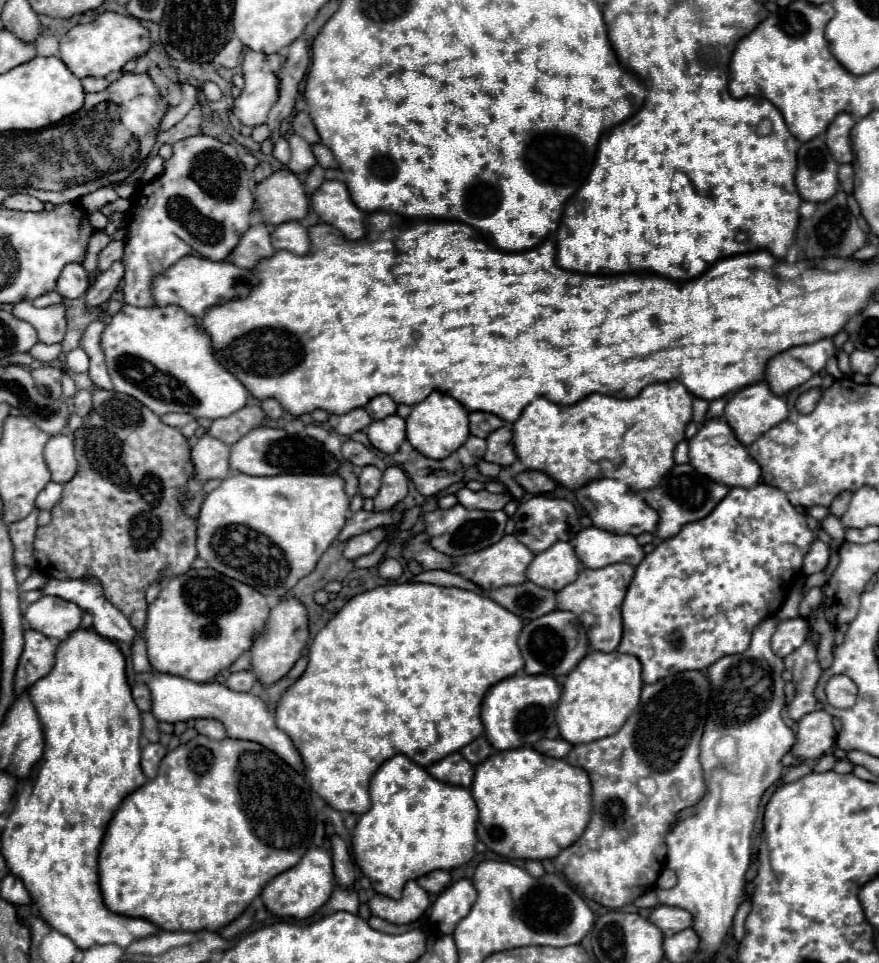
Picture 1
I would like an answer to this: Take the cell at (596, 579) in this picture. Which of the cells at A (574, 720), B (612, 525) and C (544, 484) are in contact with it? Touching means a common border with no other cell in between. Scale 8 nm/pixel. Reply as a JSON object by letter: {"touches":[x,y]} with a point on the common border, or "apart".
{"A":{"touches":[603,650]},"B":"apart","C":"apart"}

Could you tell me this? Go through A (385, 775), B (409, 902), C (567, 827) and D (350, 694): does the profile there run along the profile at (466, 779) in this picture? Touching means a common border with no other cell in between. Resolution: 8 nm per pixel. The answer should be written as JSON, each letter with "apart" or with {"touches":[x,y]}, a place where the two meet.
{"A":{"touches":[445,782]},"B":"apart","C":{"touches":[472,777]},"D":{"touches":[443,758]}}

